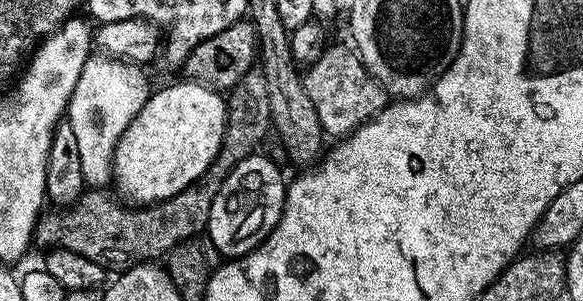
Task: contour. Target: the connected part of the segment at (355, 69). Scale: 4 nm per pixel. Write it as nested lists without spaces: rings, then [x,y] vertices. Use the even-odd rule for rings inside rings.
[[[327,47],[314,64],[305,69],[302,85],[316,108],[322,123],[322,131],[327,137],[341,138],[355,132],[366,120],[372,120],[386,107],[388,93],[371,76],[364,62],[353,47]]]

